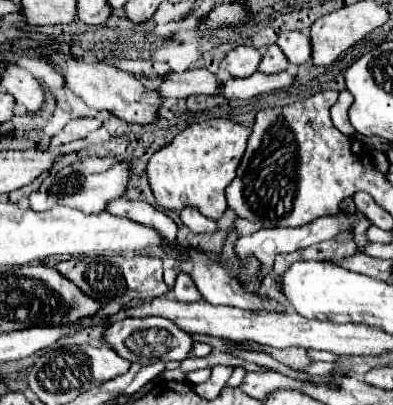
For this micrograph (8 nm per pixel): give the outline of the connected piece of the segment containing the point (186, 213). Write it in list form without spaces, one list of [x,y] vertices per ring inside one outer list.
[[[185,206],[181,210],[181,222],[195,234],[213,234],[217,232],[217,222],[213,218],[207,218],[203,216],[197,208],[191,208],[191,206]]]

